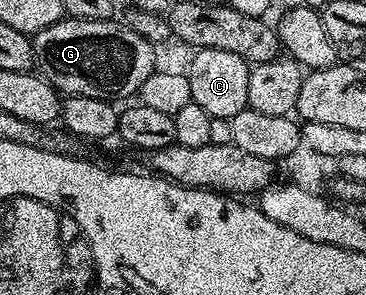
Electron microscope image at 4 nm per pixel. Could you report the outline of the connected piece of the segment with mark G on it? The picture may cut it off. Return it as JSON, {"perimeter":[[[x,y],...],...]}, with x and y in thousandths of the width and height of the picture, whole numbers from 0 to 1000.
{"perimeter":[[[172,58],[131,85],[131,98],[101,105],[87,125],[93,210],[115,264],[180,329],[216,322],[325,342],[342,322],[374,325],[383,288],[426,237],[426,159],[342,75],[311,75],[309,61]]]}

